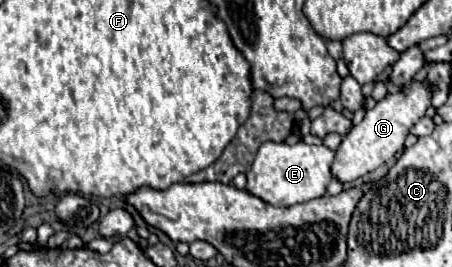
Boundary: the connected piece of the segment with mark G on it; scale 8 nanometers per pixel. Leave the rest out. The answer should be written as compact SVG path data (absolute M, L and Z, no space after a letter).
M416 80L412 82L412 86L404 86L402 90L388 92L380 102L376 102L372 110L364 114L362 122L344 136L342 144L336 150L332 174L340 182L352 182L384 164L393 166L395 157L400 156L399 154L404 151L404 140L410 128L426 114L434 90L436 90L434 84Z

